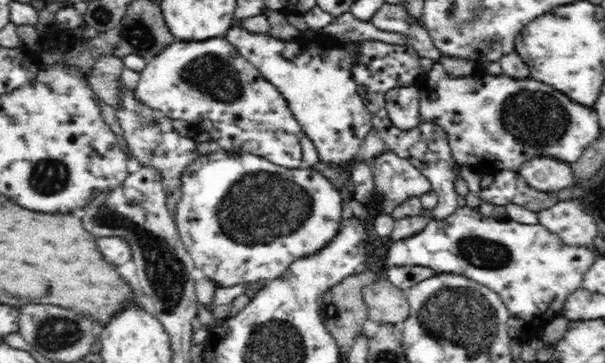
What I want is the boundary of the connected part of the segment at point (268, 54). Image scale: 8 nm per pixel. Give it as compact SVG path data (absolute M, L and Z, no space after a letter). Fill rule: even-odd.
M233 25L224 34L224 37L235 47L239 55L247 59L258 71L282 94L294 119L300 124L302 132L312 140L316 148L319 163L334 170L348 170L355 164L356 153L362 150L361 146L366 135L373 129L371 116L365 107L364 101L357 92L357 84L353 80L350 59L344 51L324 49L316 45L296 45L288 40L279 40L264 33L250 33L237 25Z

